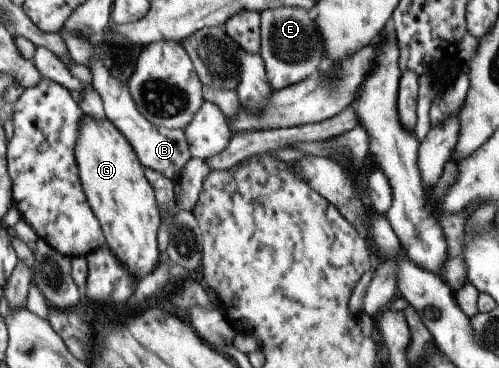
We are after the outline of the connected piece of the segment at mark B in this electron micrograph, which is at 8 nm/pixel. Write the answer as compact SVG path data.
M97 52L91 56L87 68L91 75L89 83L102 100L104 118L125 137L143 168L160 172L163 176L175 180L184 164L191 158L184 132L179 129L155 126L141 116L125 84L110 75Z

